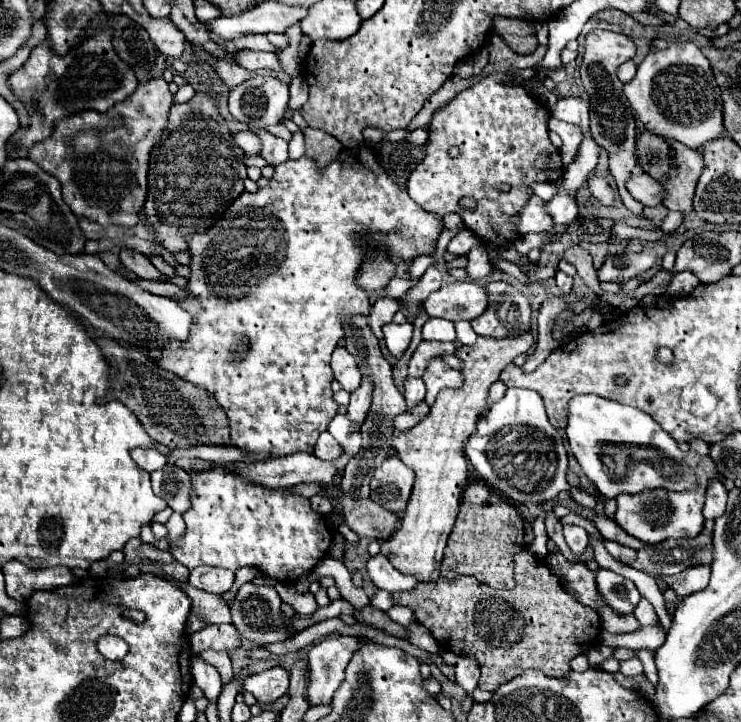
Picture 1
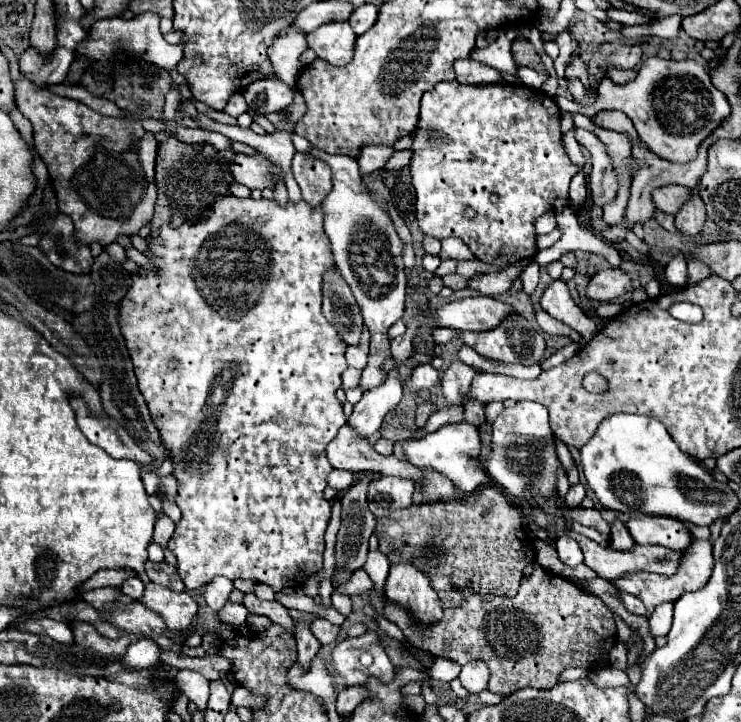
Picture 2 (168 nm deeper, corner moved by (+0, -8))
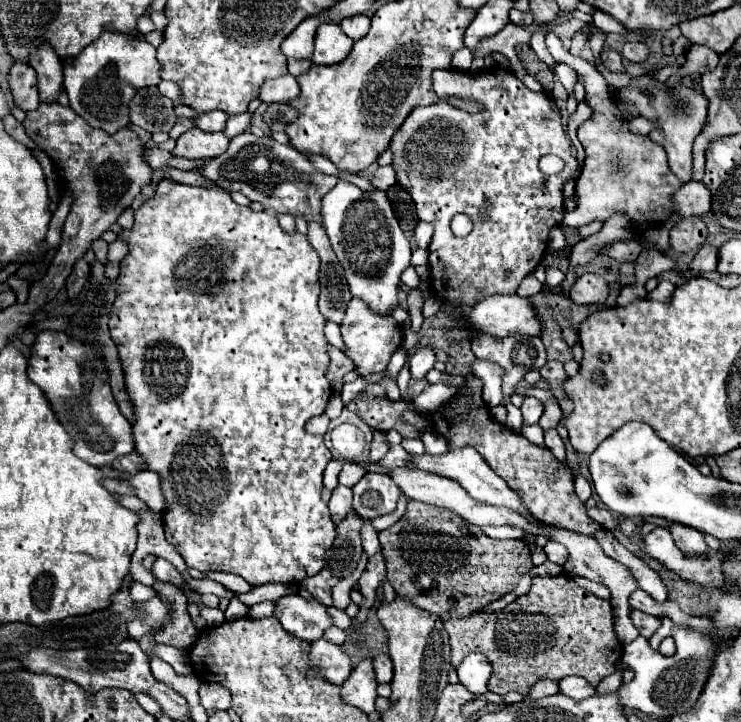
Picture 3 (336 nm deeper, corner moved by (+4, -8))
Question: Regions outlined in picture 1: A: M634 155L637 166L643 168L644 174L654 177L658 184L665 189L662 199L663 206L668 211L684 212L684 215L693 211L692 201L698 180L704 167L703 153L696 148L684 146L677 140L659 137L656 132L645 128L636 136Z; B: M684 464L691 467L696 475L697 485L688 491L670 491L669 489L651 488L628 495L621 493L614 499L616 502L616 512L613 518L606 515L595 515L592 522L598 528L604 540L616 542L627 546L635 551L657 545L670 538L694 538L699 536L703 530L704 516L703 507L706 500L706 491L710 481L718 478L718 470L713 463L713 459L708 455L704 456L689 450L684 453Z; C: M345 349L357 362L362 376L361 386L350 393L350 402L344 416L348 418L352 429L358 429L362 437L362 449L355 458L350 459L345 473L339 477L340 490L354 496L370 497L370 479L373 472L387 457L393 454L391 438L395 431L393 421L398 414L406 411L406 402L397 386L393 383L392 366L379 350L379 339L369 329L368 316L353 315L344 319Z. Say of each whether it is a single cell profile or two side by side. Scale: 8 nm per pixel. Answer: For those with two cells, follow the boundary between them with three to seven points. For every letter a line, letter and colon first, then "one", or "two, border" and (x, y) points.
A: one
B: two, border (612, 518), (622, 529), (640, 539), (646, 545)
C: two, border (362, 377), (367, 376), (369, 378), (372, 383), (372, 392), (367, 413), (359, 429)

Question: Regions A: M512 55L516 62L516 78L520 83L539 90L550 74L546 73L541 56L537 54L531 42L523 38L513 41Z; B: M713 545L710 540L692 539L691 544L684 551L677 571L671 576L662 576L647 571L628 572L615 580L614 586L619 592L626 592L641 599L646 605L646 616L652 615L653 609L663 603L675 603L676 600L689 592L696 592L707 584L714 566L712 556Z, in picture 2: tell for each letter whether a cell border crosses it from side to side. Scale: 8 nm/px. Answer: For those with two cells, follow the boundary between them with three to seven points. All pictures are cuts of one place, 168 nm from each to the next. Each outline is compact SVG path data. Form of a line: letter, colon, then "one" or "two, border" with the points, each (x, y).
A: two, border (516, 66), (528, 66), (537, 72), (545, 73)
B: one

